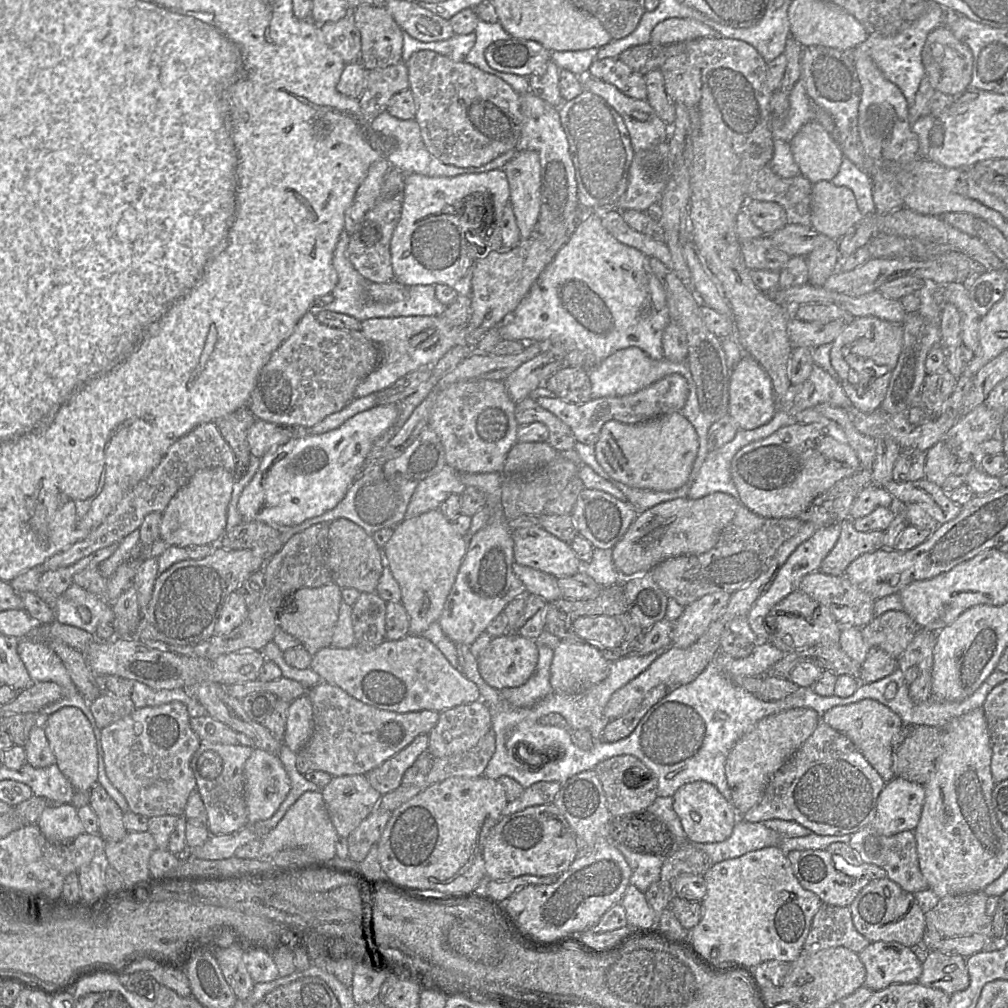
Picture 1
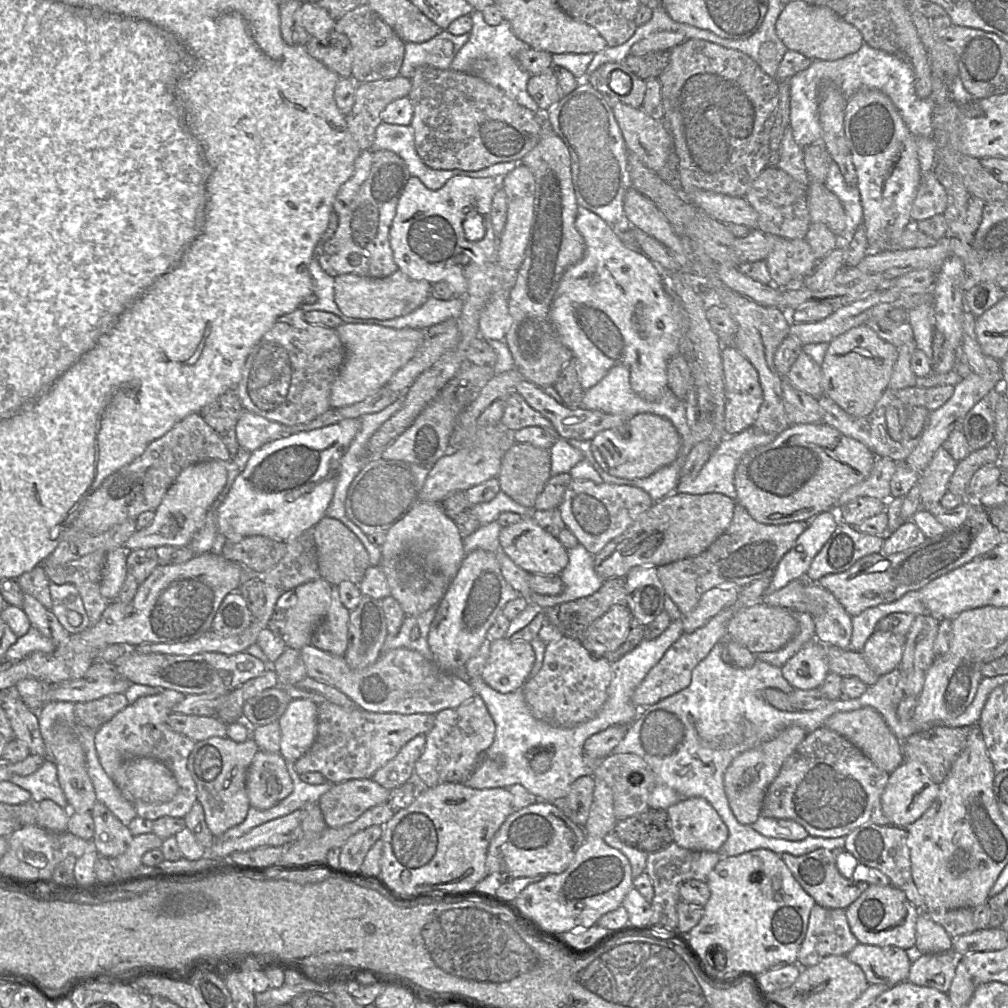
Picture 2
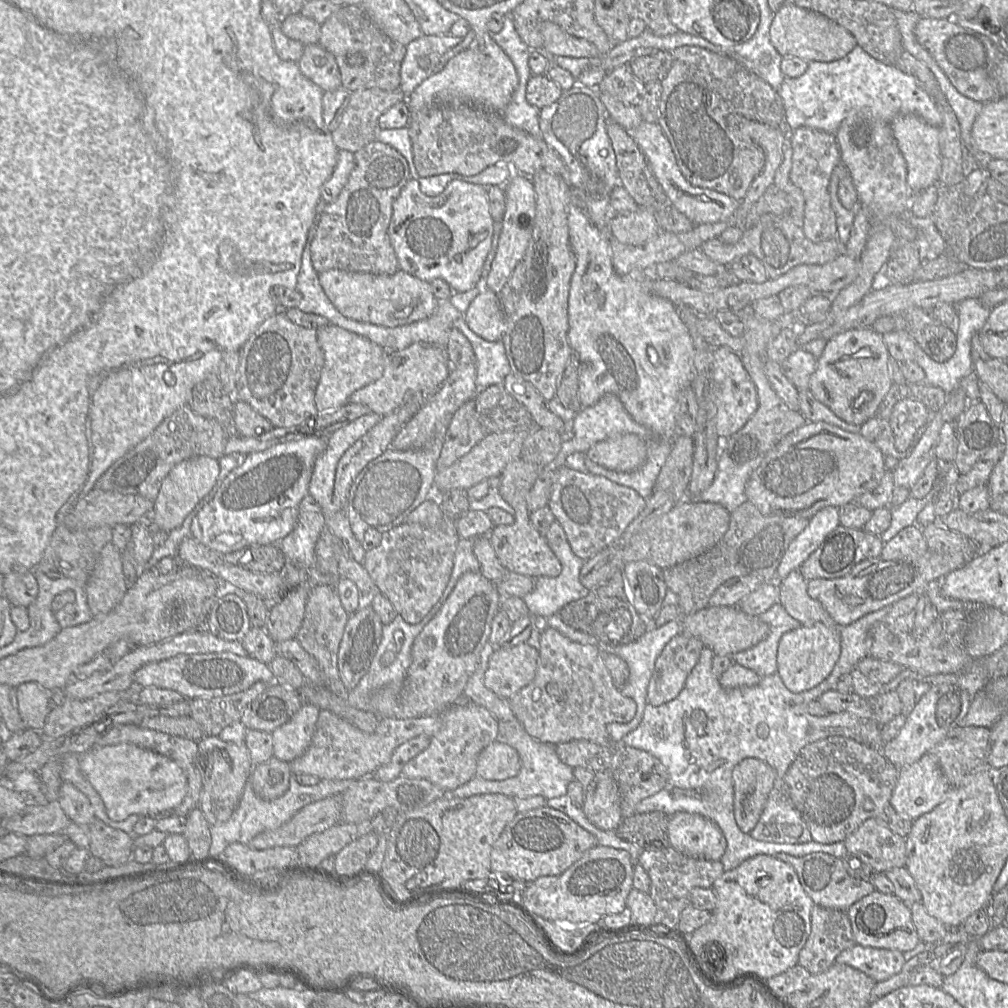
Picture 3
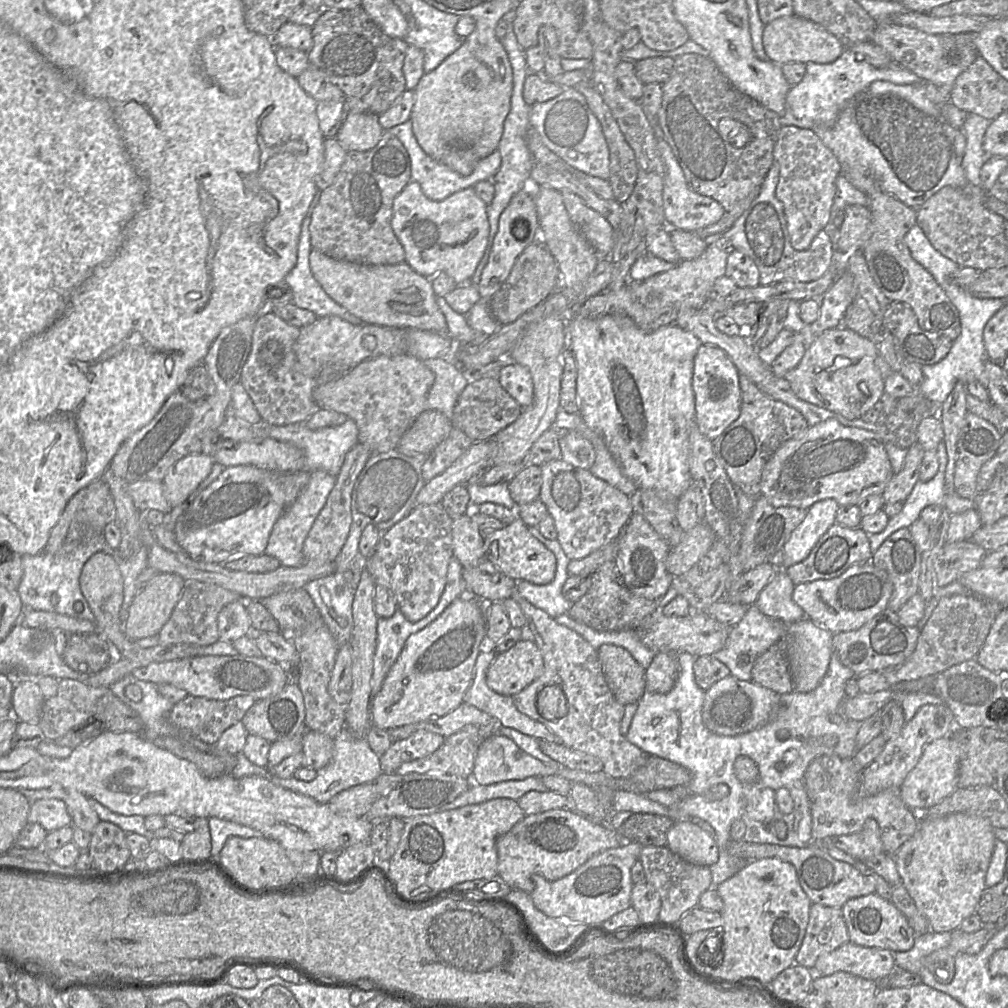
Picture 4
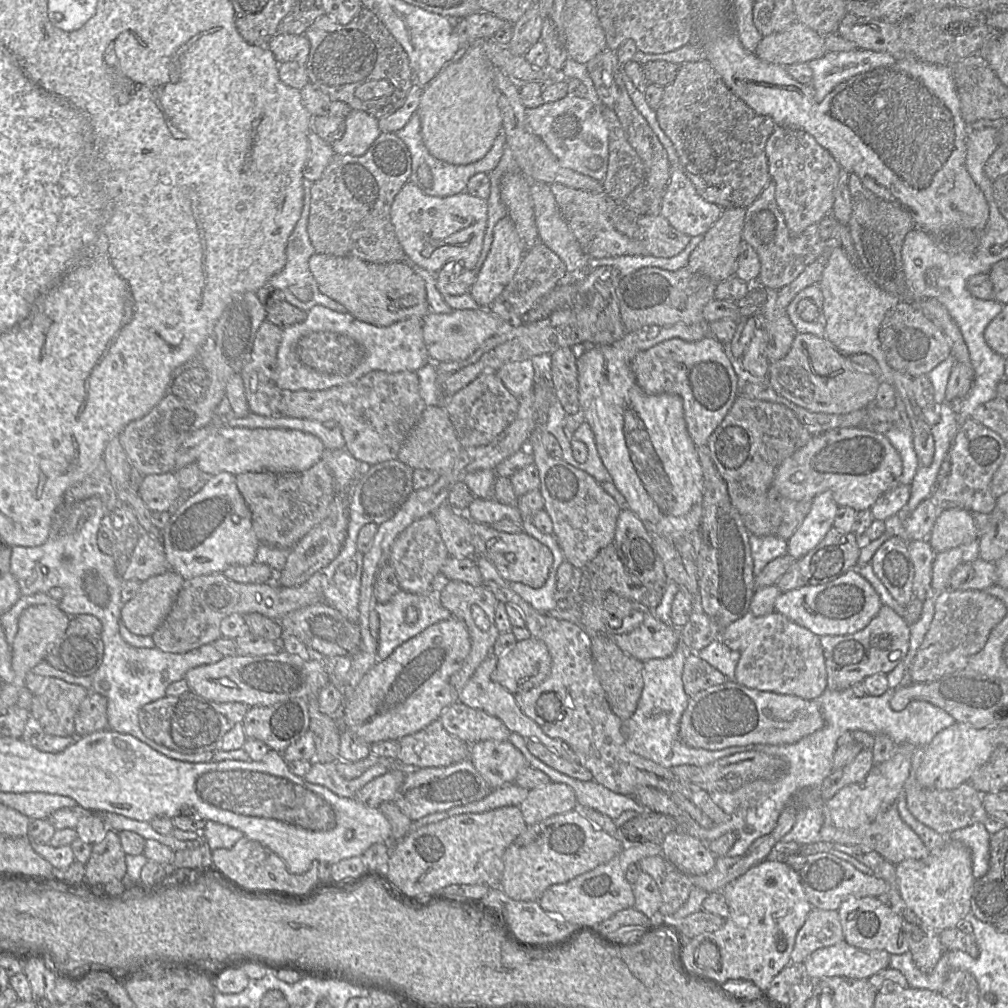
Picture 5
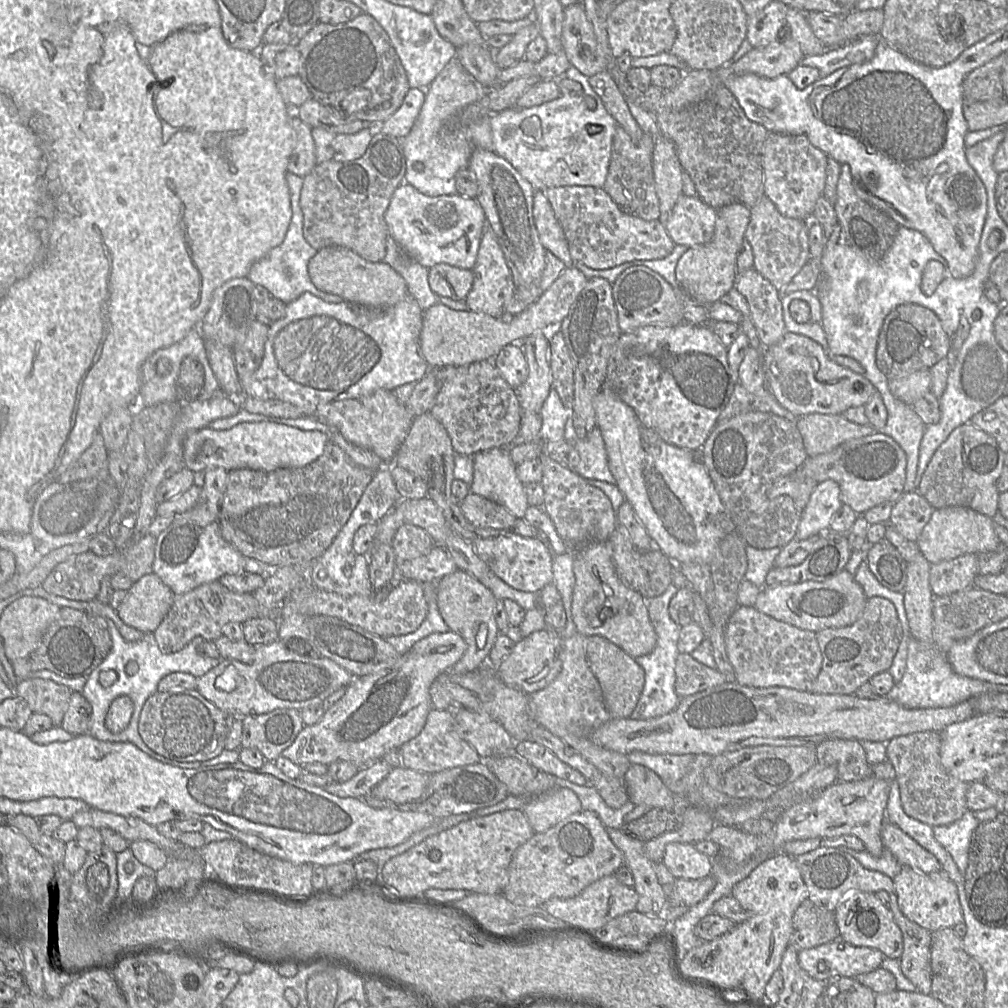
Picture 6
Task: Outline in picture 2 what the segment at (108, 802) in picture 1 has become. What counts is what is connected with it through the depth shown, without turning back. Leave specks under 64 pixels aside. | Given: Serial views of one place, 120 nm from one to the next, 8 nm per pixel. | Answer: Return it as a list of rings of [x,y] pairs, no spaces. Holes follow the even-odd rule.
[[[99,801],[95,802],[91,816],[94,823],[91,849],[110,860],[123,854],[133,839],[128,827]]]

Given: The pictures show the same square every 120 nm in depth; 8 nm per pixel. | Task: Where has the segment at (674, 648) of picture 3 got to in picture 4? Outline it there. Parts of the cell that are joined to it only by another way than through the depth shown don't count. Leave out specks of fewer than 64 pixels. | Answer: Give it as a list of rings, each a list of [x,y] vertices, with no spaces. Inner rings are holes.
[[[657,652],[645,673],[645,690],[666,694],[670,692],[679,675],[677,654]]]

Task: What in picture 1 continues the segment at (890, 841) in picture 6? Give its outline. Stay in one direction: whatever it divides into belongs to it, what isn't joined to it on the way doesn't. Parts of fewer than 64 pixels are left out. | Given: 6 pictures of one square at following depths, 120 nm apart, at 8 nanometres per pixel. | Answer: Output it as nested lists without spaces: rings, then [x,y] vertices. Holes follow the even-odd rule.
[[[820,720],[811,735],[803,742],[803,744],[787,759],[787,761],[773,774],[769,782],[767,783],[763,794],[751,809],[742,815],[742,819],[749,822],[763,822],[769,819],[781,819],[786,821],[793,821],[805,828],[808,828],[817,835],[852,835],[865,826],[870,825],[876,814],[876,804],[878,796],[885,785],[885,781],[879,775],[879,773],[870,765],[870,763],[864,758],[862,753],[854,746],[854,744],[845,735],[839,731],[833,729],[825,722]]]

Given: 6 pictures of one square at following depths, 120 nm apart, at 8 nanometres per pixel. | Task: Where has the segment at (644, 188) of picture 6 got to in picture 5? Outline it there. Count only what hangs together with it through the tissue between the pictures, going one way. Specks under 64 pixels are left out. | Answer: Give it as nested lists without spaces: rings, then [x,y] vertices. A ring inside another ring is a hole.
[[[602,105],[602,116],[609,131],[608,169],[603,192],[615,202],[623,202],[643,181],[644,166],[629,144],[615,112]]]

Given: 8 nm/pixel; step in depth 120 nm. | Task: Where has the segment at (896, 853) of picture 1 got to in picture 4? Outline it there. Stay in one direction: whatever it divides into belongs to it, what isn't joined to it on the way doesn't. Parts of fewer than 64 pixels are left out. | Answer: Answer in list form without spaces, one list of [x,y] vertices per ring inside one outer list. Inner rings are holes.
[[[873,818],[867,819],[863,828],[857,833],[815,840],[815,844],[823,846],[825,851],[833,847],[839,848],[856,861],[865,861],[885,853],[879,825]]]

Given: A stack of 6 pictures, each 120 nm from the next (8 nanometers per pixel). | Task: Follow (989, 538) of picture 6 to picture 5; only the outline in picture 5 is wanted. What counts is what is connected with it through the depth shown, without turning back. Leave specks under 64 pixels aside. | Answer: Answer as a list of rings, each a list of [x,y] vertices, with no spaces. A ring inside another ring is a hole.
[[[965,509],[939,510],[927,541],[936,553],[979,539],[972,513]]]

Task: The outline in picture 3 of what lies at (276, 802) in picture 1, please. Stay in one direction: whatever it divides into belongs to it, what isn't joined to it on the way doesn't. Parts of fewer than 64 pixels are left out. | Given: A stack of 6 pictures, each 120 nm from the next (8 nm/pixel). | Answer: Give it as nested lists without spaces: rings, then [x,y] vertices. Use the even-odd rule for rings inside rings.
[[[272,756],[267,761],[253,766],[249,781],[258,797],[274,800],[287,792],[292,774],[289,762]]]

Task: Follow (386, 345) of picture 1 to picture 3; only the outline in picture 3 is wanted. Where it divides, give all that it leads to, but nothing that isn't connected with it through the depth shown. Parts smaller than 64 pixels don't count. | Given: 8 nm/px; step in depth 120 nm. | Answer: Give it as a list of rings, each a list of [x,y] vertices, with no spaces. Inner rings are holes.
[[[333,324],[318,328],[317,339],[324,353],[324,365],[315,391],[315,404],[319,412],[346,405],[352,393],[382,376],[388,350],[369,339]]]

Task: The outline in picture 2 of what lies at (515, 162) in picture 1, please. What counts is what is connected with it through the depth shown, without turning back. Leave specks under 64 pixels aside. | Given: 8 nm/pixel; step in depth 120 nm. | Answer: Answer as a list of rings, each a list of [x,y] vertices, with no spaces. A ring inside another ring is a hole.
[[[518,163],[514,170],[501,179],[500,186],[502,186],[507,196],[508,209],[506,224],[498,240],[496,262],[503,269],[518,270],[525,258],[525,251],[533,222],[535,178],[526,165]]]

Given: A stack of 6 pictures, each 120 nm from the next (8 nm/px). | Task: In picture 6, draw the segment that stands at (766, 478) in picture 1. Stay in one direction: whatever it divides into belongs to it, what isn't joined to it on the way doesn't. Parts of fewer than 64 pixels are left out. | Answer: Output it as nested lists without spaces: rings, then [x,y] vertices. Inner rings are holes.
[[[881,431],[839,445],[831,452],[807,457],[798,468],[817,483],[834,480],[840,487],[840,500],[857,515],[883,502],[895,502],[904,493],[906,454],[891,437]]]

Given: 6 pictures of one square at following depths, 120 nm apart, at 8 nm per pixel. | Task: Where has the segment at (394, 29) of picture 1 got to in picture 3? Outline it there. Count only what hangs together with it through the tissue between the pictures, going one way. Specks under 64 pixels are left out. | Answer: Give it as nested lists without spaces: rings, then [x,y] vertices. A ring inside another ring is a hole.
[[[360,5],[341,6],[323,24],[318,42],[336,59],[342,86],[350,92],[400,88],[400,68],[406,47],[386,36]]]

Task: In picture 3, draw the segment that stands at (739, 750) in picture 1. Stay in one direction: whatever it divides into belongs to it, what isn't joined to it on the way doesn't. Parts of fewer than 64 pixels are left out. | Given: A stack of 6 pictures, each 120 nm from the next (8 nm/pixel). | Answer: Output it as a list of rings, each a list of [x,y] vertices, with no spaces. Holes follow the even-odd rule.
[[[744,758],[733,768],[732,781],[734,818],[742,832],[749,833],[757,824],[768,794],[773,787],[775,777],[775,770],[769,764],[758,758]]]

